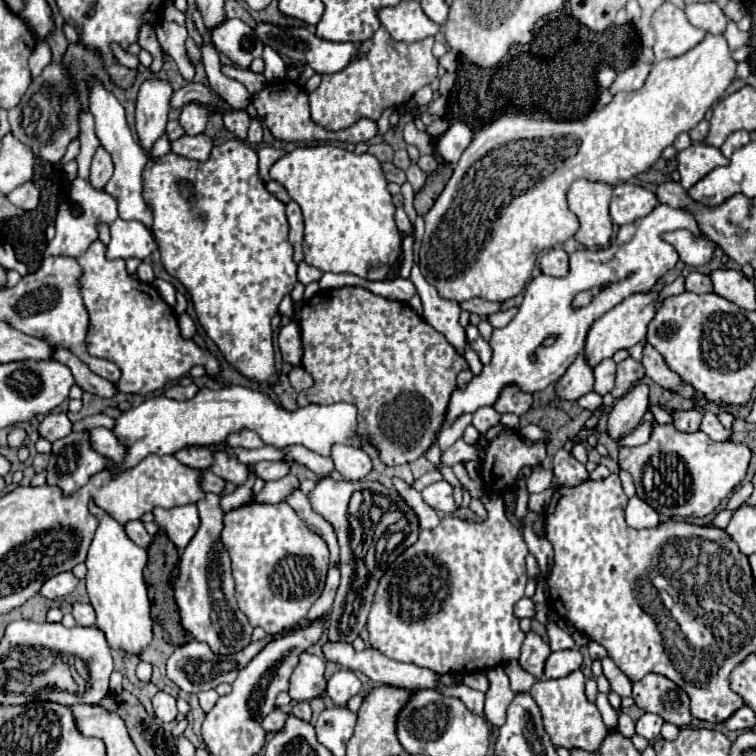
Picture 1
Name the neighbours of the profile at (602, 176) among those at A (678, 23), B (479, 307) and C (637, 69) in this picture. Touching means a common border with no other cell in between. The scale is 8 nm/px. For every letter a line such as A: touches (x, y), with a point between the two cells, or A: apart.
A: touches (684, 53)
B: touches (480, 298)
C: touches (636, 89)

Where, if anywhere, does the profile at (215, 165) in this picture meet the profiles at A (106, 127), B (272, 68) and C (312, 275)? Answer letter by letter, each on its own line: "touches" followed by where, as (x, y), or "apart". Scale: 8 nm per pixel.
A: touches (144, 197)
B: apart
C: touches (296, 273)

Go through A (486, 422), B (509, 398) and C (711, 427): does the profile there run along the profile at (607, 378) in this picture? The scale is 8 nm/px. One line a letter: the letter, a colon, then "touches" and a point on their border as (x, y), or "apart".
A: apart
B: apart
C: apart

